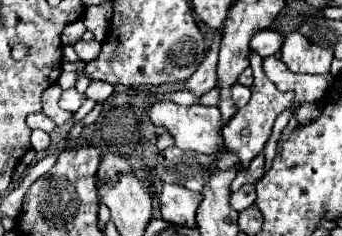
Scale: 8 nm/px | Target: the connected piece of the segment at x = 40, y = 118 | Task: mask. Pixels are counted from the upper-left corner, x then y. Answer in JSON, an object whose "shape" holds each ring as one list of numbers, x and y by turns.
{"shape":[[30,113,26,123,30,129,44,129,46,133,50,133,54,129,54,121,48,119,44,113]]}

